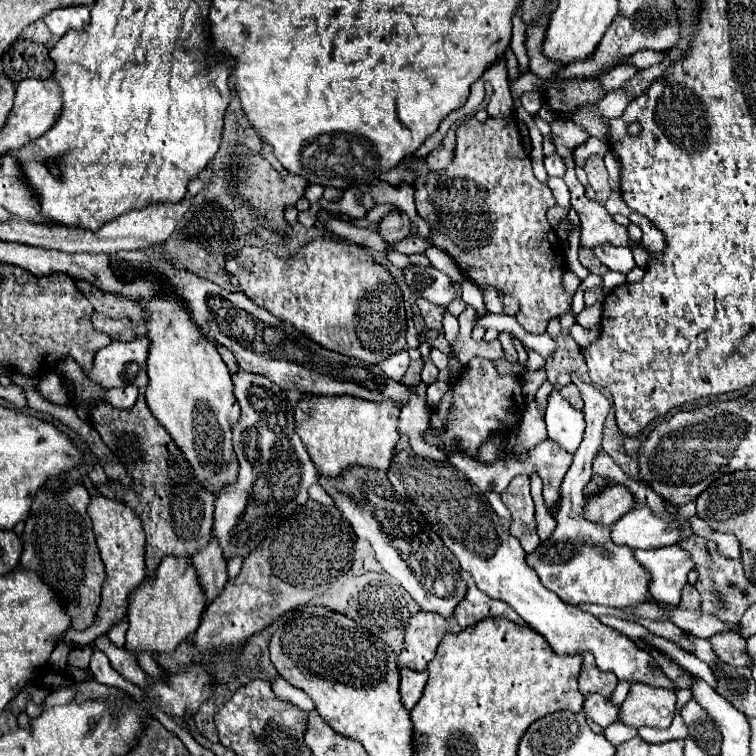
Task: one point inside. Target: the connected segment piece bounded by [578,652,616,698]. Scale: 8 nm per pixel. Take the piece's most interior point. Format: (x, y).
(591, 679)

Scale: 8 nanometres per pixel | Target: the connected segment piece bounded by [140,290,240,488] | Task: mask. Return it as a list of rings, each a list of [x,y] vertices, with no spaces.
[[[166,290],[154,296],[154,300],[140,302],[146,324],[148,324],[148,386],[146,402],[152,414],[168,428],[174,442],[182,446],[184,456],[190,460],[198,480],[204,480],[208,488],[208,478],[218,478],[220,484],[234,482],[238,472],[238,462],[232,450],[232,426],[238,422],[240,408],[234,400],[230,372],[200,328],[190,318],[188,306],[176,296],[176,292]]]

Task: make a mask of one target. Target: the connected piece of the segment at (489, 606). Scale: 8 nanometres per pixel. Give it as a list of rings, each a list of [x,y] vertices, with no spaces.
[[[470,582],[464,600],[458,604],[458,608],[454,608],[454,618],[462,628],[466,628],[488,616],[504,616],[516,624],[524,624],[522,618],[506,602],[486,596],[482,590],[476,588],[474,582]]]

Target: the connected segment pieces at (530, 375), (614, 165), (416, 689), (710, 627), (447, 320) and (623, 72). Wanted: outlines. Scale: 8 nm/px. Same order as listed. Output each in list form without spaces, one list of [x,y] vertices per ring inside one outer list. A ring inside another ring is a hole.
[[[538,370],[535,372],[527,371],[523,373],[522,391],[527,402],[535,399],[536,392],[546,379],[546,370]]]
[[[608,152],[604,156],[604,164],[610,178],[614,178],[614,182],[620,182],[620,162],[618,162],[618,158],[612,152]]]
[[[400,668],[400,694],[402,694],[402,704],[406,710],[412,710],[414,704],[420,700],[422,690],[428,680],[428,672],[416,672],[410,668]]]
[[[682,608],[670,610],[670,620],[678,624],[678,628],[682,628],[684,632],[698,638],[710,638],[718,632],[740,632],[740,624],[728,624],[716,616],[708,616],[702,612],[688,612]]]
[[[444,312],[444,320],[442,320],[442,324],[444,324],[446,340],[448,340],[448,342],[454,342],[454,338],[456,338],[456,334],[458,334],[458,318],[452,316],[450,312]]]
[[[622,62],[622,64],[614,66],[610,72],[606,72],[606,74],[600,78],[600,82],[602,82],[602,86],[606,88],[606,92],[610,92],[610,90],[614,90],[614,88],[624,86],[638,70],[640,70],[640,68]]]

